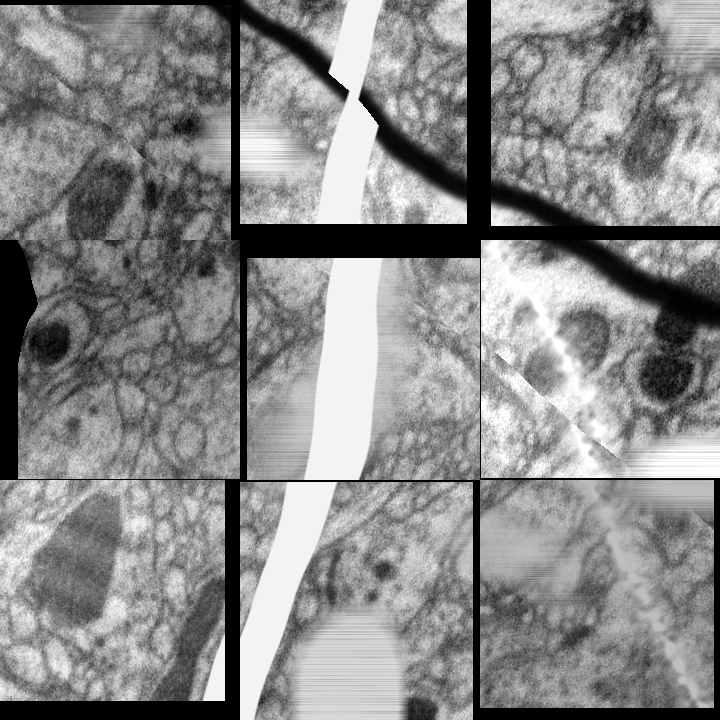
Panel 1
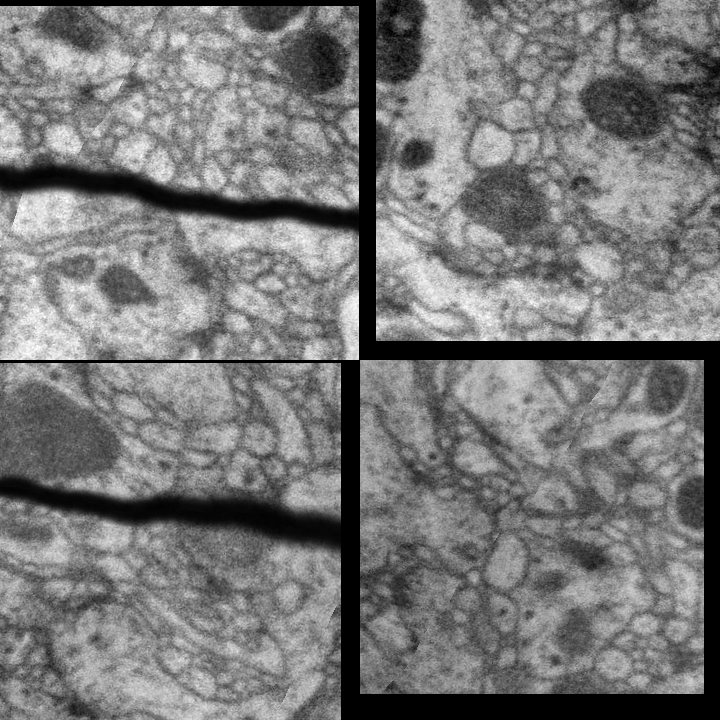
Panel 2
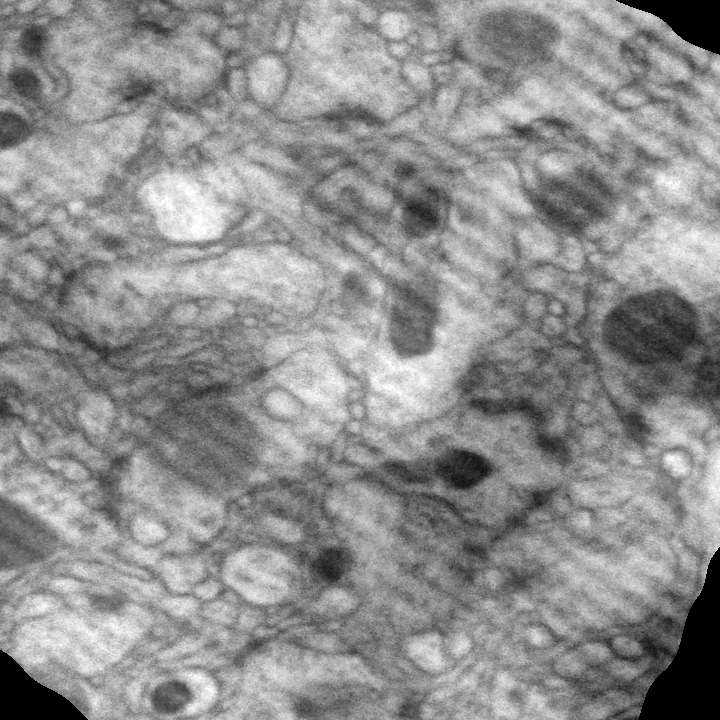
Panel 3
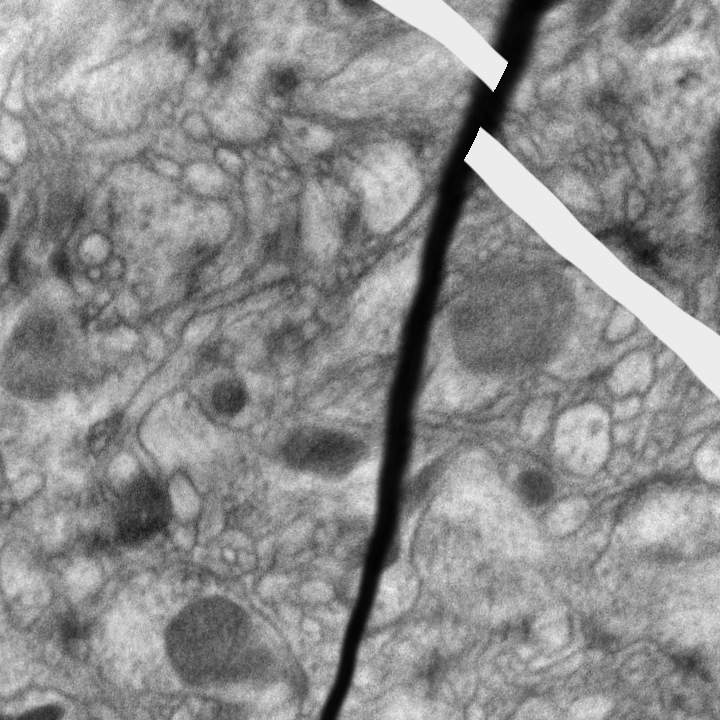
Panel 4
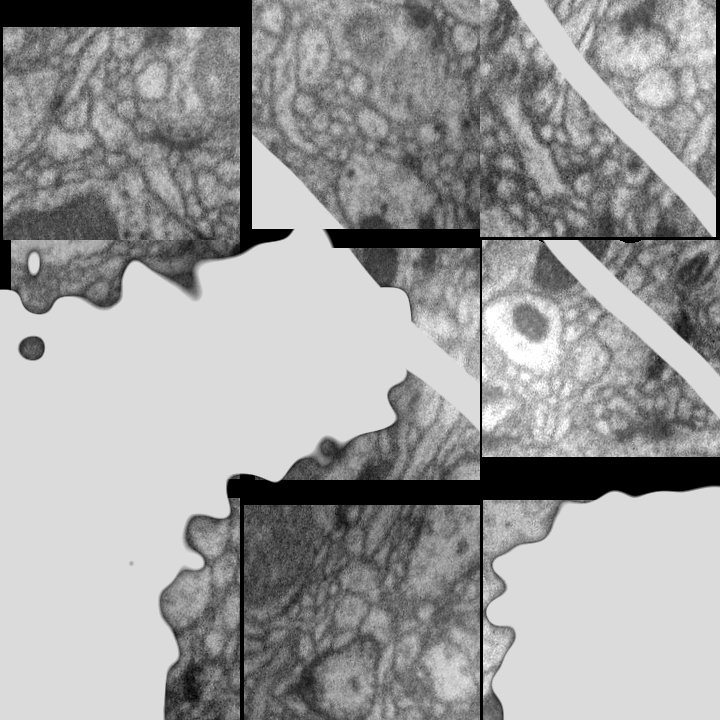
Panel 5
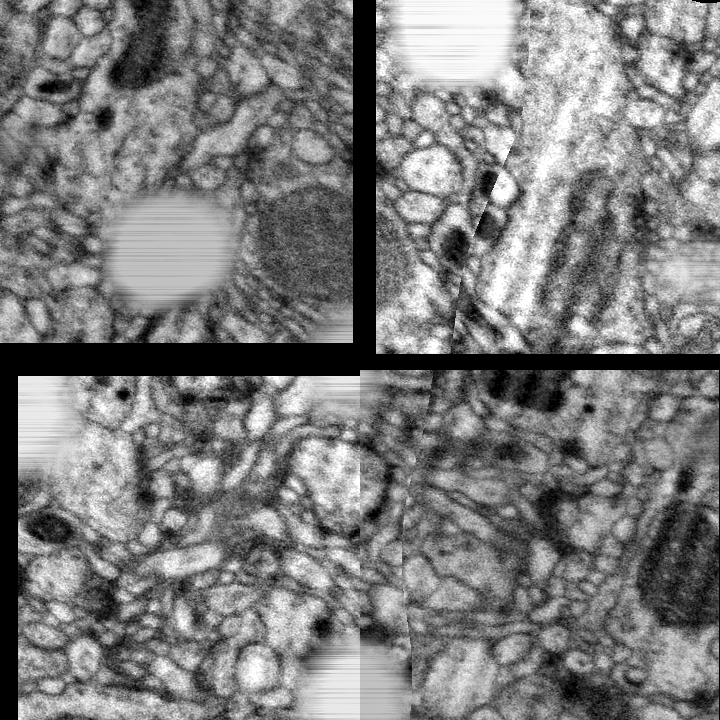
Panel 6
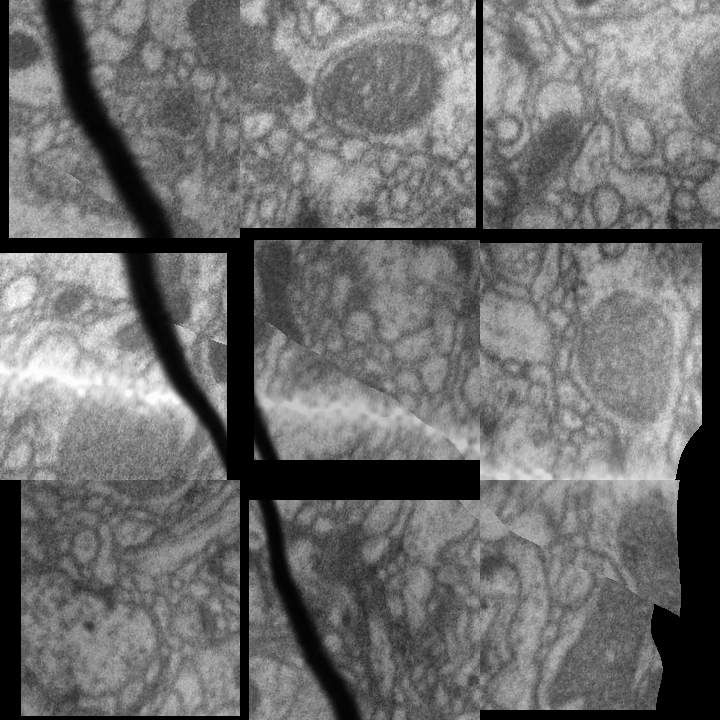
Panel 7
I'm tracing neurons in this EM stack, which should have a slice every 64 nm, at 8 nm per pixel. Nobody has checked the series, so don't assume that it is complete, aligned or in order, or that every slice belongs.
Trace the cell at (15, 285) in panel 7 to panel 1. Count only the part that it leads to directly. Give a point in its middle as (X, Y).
(190, 237)

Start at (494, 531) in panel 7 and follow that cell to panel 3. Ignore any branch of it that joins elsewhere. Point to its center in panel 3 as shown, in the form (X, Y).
(267, 79)

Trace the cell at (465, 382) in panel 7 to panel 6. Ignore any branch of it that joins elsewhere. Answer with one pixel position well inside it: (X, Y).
(395, 608)

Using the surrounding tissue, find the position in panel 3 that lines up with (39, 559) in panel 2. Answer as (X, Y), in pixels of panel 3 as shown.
(29, 362)

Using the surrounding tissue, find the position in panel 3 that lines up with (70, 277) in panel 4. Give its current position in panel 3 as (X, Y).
(429, 22)

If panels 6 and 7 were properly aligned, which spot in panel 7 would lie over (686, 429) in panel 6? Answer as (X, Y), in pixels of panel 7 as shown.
(243, 92)

